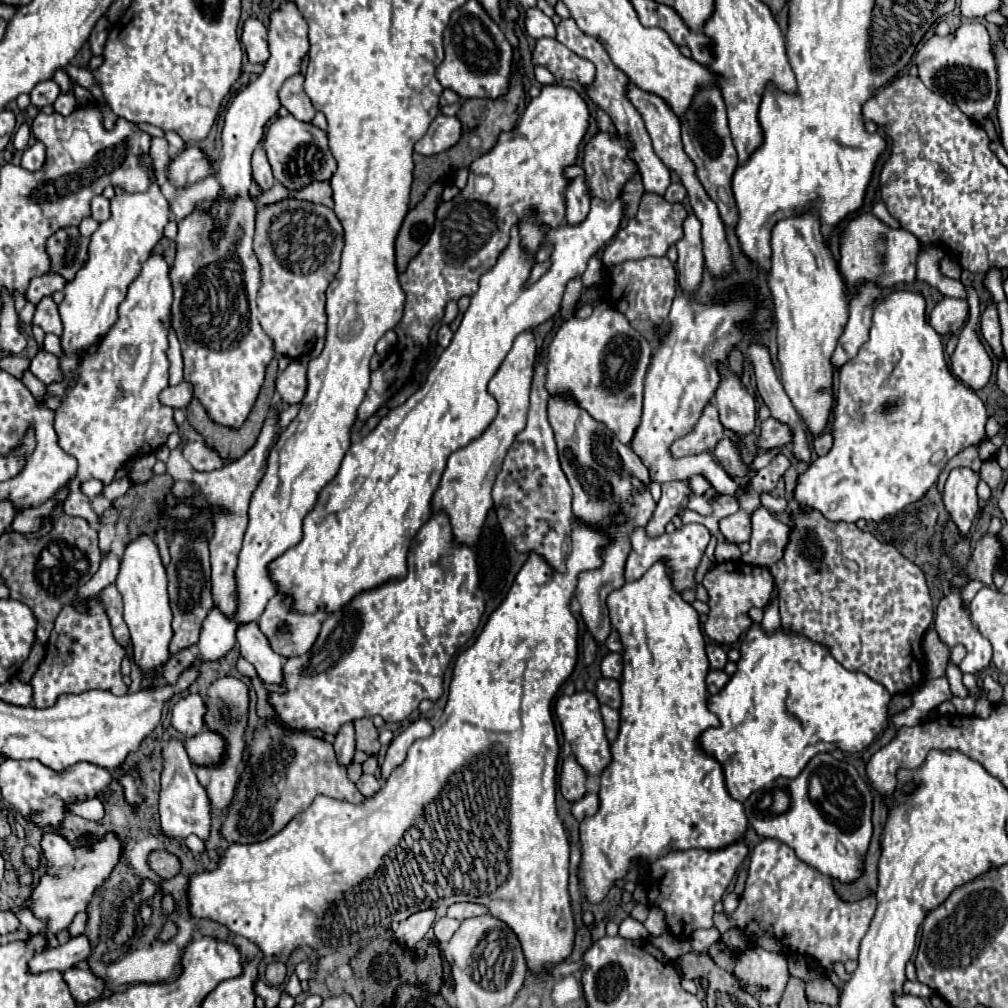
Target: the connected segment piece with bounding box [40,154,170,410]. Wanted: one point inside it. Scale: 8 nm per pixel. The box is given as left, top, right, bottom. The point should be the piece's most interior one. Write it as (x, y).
(117, 249)

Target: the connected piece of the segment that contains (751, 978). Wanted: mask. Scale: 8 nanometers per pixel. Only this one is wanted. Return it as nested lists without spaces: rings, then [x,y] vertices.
[[[758,946],[738,956],[734,974],[746,982],[748,990],[762,1004],[778,1004],[780,998],[782,998],[782,992],[786,988],[786,982],[790,978],[790,972],[788,972],[788,966],[786,966],[786,958],[778,956],[778,954],[772,954],[772,952],[766,952],[764,948],[758,948]]]

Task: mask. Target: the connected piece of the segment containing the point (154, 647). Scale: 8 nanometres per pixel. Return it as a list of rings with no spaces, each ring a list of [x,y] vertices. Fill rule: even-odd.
[[[140,534],[126,546],[120,562],[120,572],[116,578],[116,588],[124,600],[124,620],[132,636],[134,662],[144,670],[154,670],[170,656],[168,644],[172,640],[172,612],[166,592],[164,564],[152,536]]]

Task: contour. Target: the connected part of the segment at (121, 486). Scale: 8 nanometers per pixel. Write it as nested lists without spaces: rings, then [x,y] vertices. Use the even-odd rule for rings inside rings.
[[[122,478],[122,480],[116,480],[116,482],[108,484],[108,486],[104,486],[100,496],[108,498],[108,500],[116,500],[116,498],[124,496],[128,490],[130,490],[130,482],[128,482],[128,478]]]

